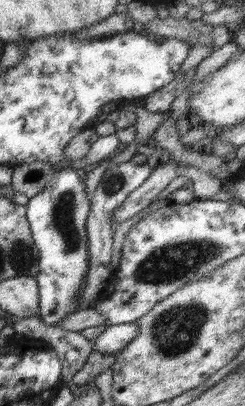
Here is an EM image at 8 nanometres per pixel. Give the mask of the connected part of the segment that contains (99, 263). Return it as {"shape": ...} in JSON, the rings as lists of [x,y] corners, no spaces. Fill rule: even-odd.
{"shape":[[[133,161],[110,164],[103,174],[95,192],[90,194],[90,212],[86,219],[87,245],[89,254],[89,269],[85,278],[84,287],[81,290],[82,307],[89,307],[91,301],[96,301],[104,291],[110,275],[111,249],[114,243],[114,219],[113,212],[128,198],[128,195],[135,191],[151,173],[148,164],[135,165]]]}

